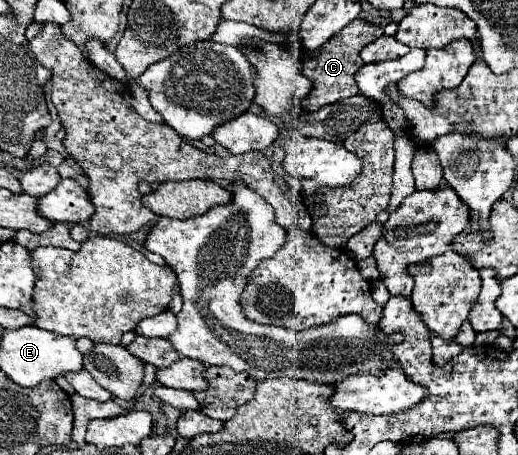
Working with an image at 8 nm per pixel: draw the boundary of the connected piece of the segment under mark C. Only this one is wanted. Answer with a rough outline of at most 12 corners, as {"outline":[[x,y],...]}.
{"outline":[[362,18],[320,50],[300,48],[314,82],[306,112],[358,94],[360,50],[384,30]]}

